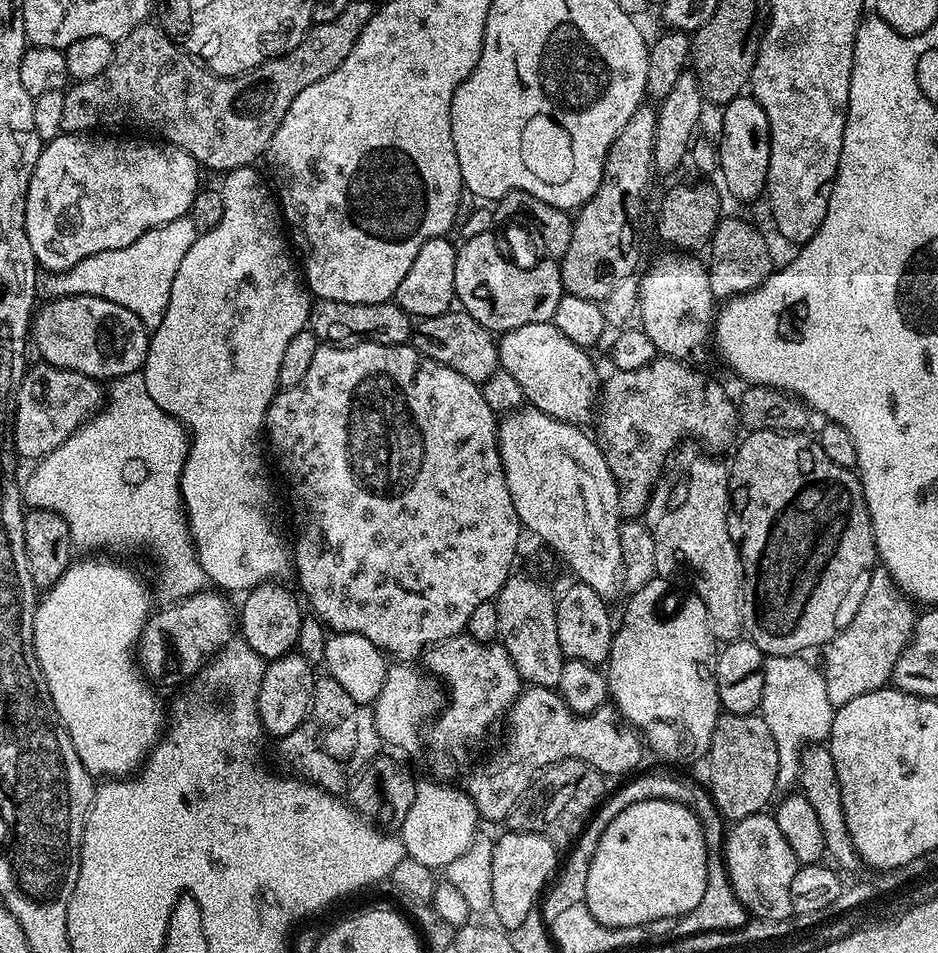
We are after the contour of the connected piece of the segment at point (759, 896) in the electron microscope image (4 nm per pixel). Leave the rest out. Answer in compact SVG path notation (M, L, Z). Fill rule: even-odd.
M763 811L752 816L742 817L727 829L724 841L724 863L728 865L728 877L736 897L743 902L749 913L758 920L786 920L793 915L790 902L790 882L794 882L794 874L798 867L795 854L790 850L786 838L782 838L782 830L778 830L775 815L766 816Z

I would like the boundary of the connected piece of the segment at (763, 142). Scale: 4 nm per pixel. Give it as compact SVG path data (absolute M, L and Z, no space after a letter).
M741 94L723 105L724 117L720 120L718 141L718 175L724 179L728 192L740 200L756 200L765 195L770 166L770 122L766 110L751 95Z

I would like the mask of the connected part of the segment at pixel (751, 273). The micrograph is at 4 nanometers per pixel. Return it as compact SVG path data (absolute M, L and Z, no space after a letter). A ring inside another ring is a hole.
M725 215L716 223L712 231L710 249L712 253L706 259L710 290L713 297L727 298L741 296L743 292L754 290L774 270L772 252L764 241L764 236L752 224L739 220L736 216Z

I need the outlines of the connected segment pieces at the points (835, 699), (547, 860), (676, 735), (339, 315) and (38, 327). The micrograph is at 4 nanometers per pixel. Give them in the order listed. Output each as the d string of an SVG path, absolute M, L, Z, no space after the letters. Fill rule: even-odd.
M882 566L872 569L872 580L859 600L860 605L849 618L848 625L845 628L843 625L826 645L828 653L824 656L822 671L833 709L883 688L891 681L894 666L911 640L918 619L917 609L912 609L915 608L913 601L896 587L892 575Z
M511 830L505 833L505 836L495 837L492 846L491 915L496 916L495 923L501 929L511 930L521 925L526 919L526 914L537 907L546 885L557 871L558 850L538 834Z
M657 578L646 582L646 586L639 588L637 592L631 593L627 598L628 605L624 608L624 617L619 617L618 627L615 629L612 638L612 649L608 655L608 663L606 665L606 675L608 677L608 694L611 703L614 705L615 711L619 713L625 721L629 720L633 724L635 731L642 737L643 743L649 749L652 748L664 760L696 760L707 757L711 746L712 735L715 732L715 724L718 722L722 709L720 699L718 698L718 690L716 689L716 674L714 671L714 648L712 652L712 644L714 645L714 637L710 626L708 625L708 615L706 614L706 606L700 601L700 597L692 594L689 595L689 600L673 614L669 620L663 620L656 613L656 603L664 596L664 591L668 588L669 581L664 578Z
M317 299L308 309L307 327L317 341L328 346L349 344L407 344L412 338L413 317L395 302L386 304L359 304Z
M58 296L46 300L40 309L35 309L36 317L30 320L30 340L36 343L43 363L52 364L55 368L69 368L78 374L91 376L97 382L111 382L119 376L143 369L144 359L148 357L150 329L140 321L138 314L130 314L126 306L118 306L117 302L104 297Z

